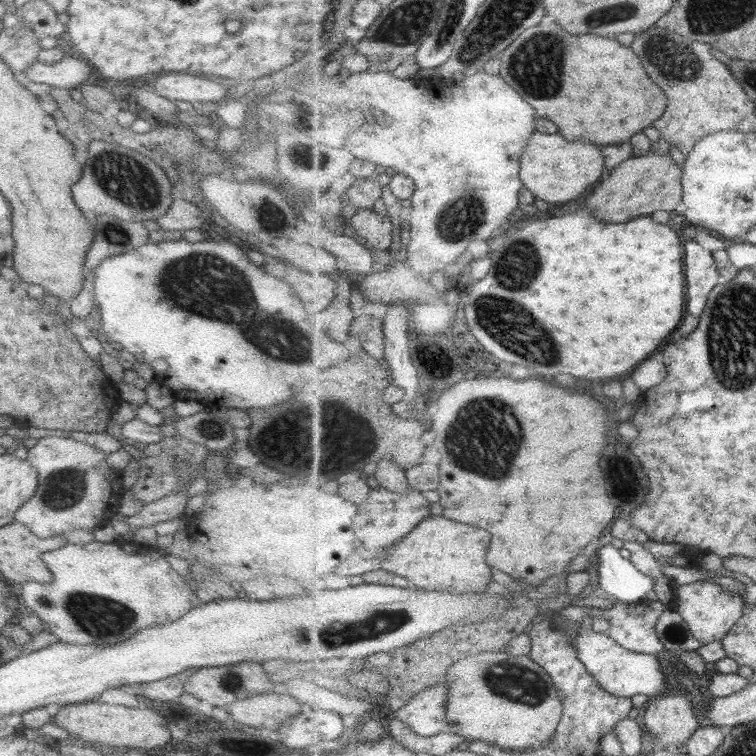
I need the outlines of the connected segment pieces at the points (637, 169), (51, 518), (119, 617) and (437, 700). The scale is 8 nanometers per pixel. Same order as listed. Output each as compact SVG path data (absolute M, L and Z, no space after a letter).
M653 147L642 156L633 156L611 170L608 179L601 180L592 195L586 199L587 208L597 218L617 224L631 222L641 216L658 211L680 212L683 209L683 169L670 155L664 155Z
M59 433L37 439L35 445L27 449L24 459L37 471L38 485L31 498L15 509L14 521L26 526L39 538L59 536L68 530L89 530L107 523L117 514L118 504L125 489L120 483L117 470L109 466L106 458L107 454L103 451L69 437L60 437Z
M121 541L77 546L66 543L63 548L43 553L41 559L51 574L51 583L21 584L19 607L41 619L59 642L107 646L127 640L137 630L174 622L200 606L199 598L186 580L174 572L157 551L153 563L149 558L151 552L141 550L129 554L121 547Z
M436 685L415 696L392 716L407 724L417 735L435 736L449 729L449 686Z

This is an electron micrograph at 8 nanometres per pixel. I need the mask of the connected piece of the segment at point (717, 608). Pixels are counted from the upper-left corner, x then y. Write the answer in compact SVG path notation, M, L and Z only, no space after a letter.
M707 580L678 587L675 597L678 601L676 604L671 603L671 606L676 612L680 612L685 622L689 624L693 636L703 644L711 644L715 640L722 641L725 635L739 623L739 620L742 620L746 611L744 598L731 594Z

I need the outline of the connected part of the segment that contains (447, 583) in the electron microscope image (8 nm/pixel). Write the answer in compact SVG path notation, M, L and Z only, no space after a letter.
M443 515L423 519L415 532L404 536L405 540L383 552L382 570L395 572L417 588L447 590L447 592L487 592L494 582L487 554L491 552L491 535L487 529L449 520Z

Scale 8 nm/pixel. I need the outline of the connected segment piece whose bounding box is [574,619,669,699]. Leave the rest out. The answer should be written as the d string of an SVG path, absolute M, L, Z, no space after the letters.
M591 619L583 621L581 632L574 638L574 647L578 649L579 660L584 662L587 670L603 689L614 696L631 699L632 696L646 695L652 699L669 693L667 678L655 654L641 654L623 648L608 634L595 632Z

